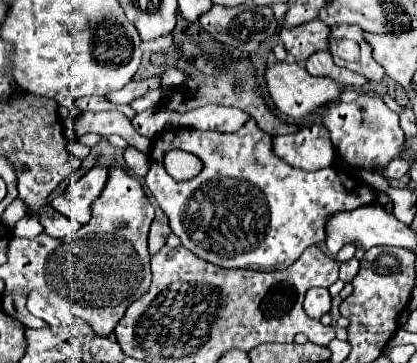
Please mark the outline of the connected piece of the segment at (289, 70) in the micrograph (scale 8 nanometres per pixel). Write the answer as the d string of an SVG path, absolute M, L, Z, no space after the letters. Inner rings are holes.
M283 61L283 63L269 65L265 79L267 79L267 89L269 89L273 103L277 105L277 109L281 113L285 113L291 119L307 117L313 111L317 111L319 107L323 107L327 103L335 103L339 99L339 95L343 93L343 87L337 81L333 81L329 77L313 77L307 73L305 67L301 67L297 63L285 63Z

